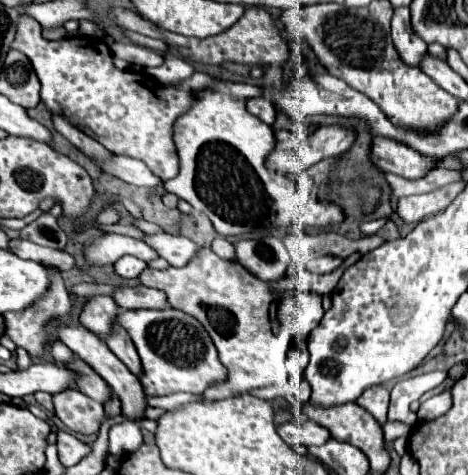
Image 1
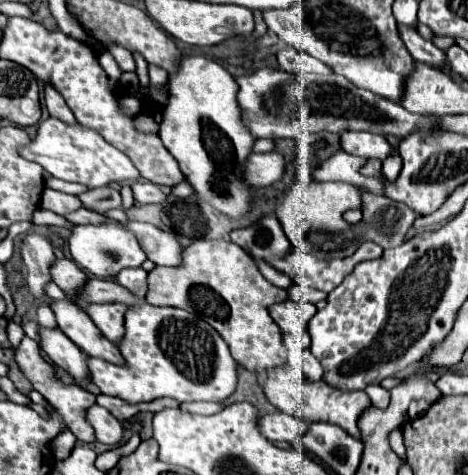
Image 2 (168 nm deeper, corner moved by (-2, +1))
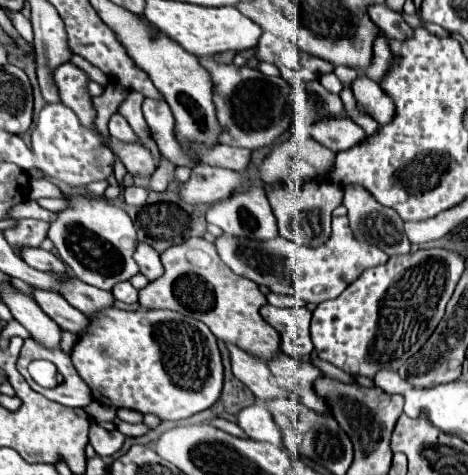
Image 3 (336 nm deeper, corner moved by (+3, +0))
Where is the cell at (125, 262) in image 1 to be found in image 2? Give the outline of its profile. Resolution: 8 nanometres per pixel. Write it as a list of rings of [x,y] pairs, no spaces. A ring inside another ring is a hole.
[[[137,267],[137,269],[123,269],[117,279],[115,279],[121,287],[129,289],[139,301],[145,301],[145,293],[147,293],[147,273]]]

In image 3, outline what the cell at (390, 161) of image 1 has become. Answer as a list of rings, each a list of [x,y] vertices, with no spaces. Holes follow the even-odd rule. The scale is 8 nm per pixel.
[[[332,118],[332,122],[316,122],[316,126],[310,126],[312,138],[316,138],[320,144],[334,152],[350,150],[356,144],[366,142],[366,132],[352,122],[350,118]]]

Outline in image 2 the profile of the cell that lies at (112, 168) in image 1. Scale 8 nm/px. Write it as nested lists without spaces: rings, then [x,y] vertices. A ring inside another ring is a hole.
[[[57,117],[45,119],[37,129],[37,137],[29,145],[17,149],[17,153],[21,153],[29,161],[37,161],[39,165],[43,165],[43,169],[49,175],[53,175],[57,179],[71,181],[71,183],[83,183],[91,189],[109,185],[113,181],[121,183],[121,181],[127,181],[127,179],[129,181],[141,179],[141,175],[133,167],[131,159],[125,153],[121,153],[119,149],[115,149],[113,145],[109,145],[97,131],[87,129],[79,123],[67,125]]]

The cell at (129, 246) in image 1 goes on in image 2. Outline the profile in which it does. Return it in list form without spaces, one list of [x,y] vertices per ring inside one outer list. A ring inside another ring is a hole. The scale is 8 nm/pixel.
[[[99,223],[99,225],[77,225],[71,229],[69,235],[69,251],[73,261],[89,271],[95,277],[101,279],[109,279],[109,277],[117,277],[117,273],[121,269],[129,269],[129,267],[141,267],[143,261],[147,259],[143,249],[139,247],[137,239],[133,237],[133,233],[123,225],[123,223]]]

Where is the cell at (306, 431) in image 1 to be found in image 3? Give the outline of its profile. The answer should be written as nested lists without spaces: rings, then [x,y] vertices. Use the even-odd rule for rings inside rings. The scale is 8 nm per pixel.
[[[252,404],[244,410],[240,410],[238,414],[238,426],[252,438],[252,440],[262,440],[262,442],[270,442],[276,444],[280,448],[284,448],[284,440],[282,440],[282,432],[276,426],[272,414],[266,410],[266,406],[262,404]]]

